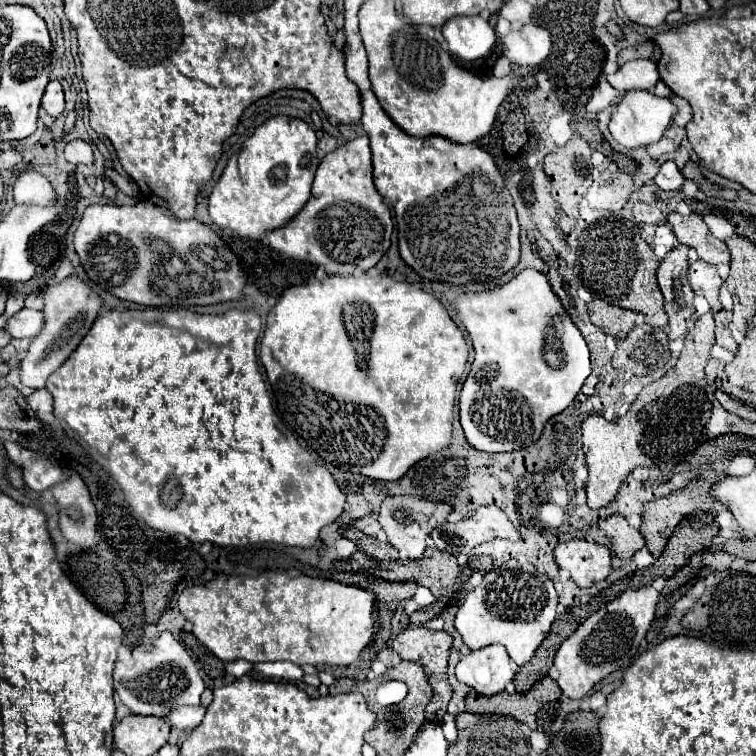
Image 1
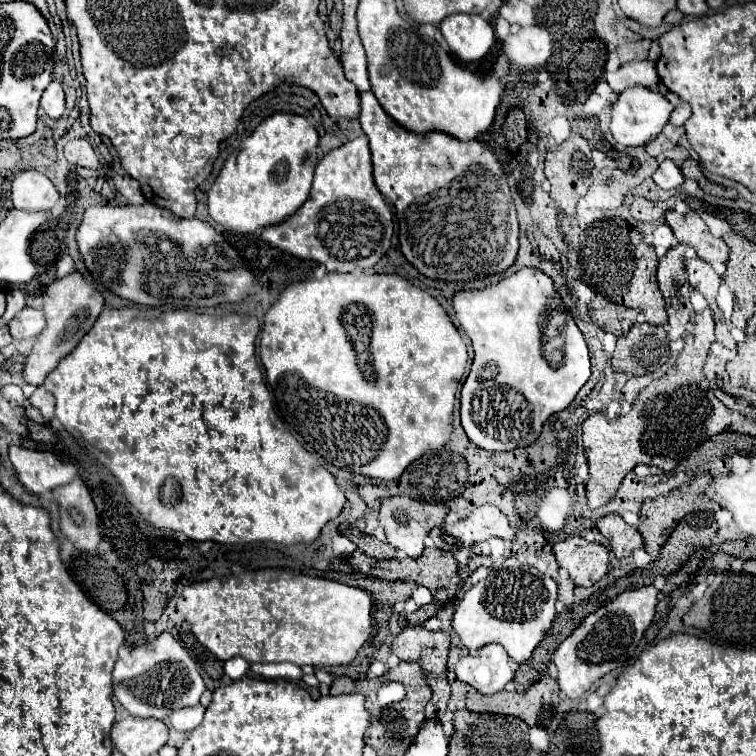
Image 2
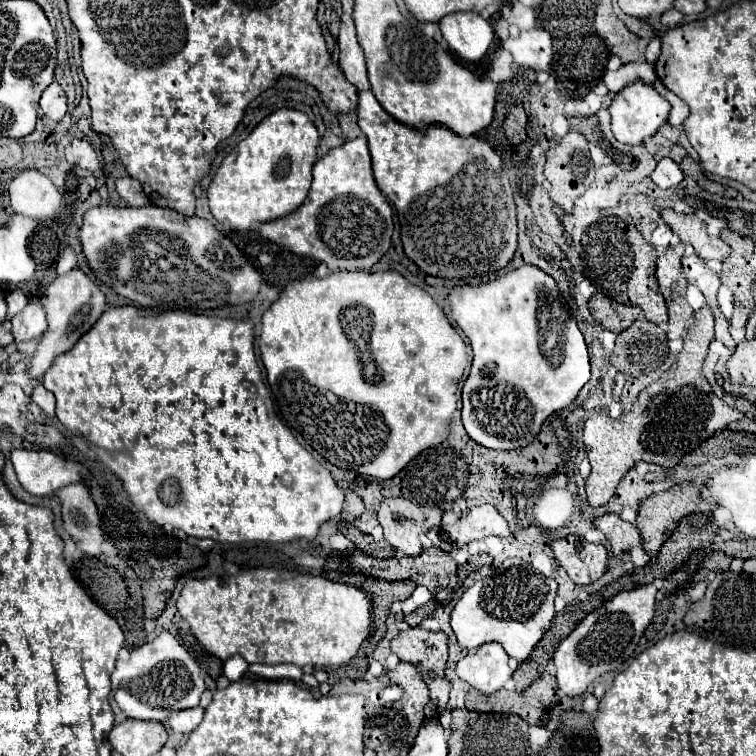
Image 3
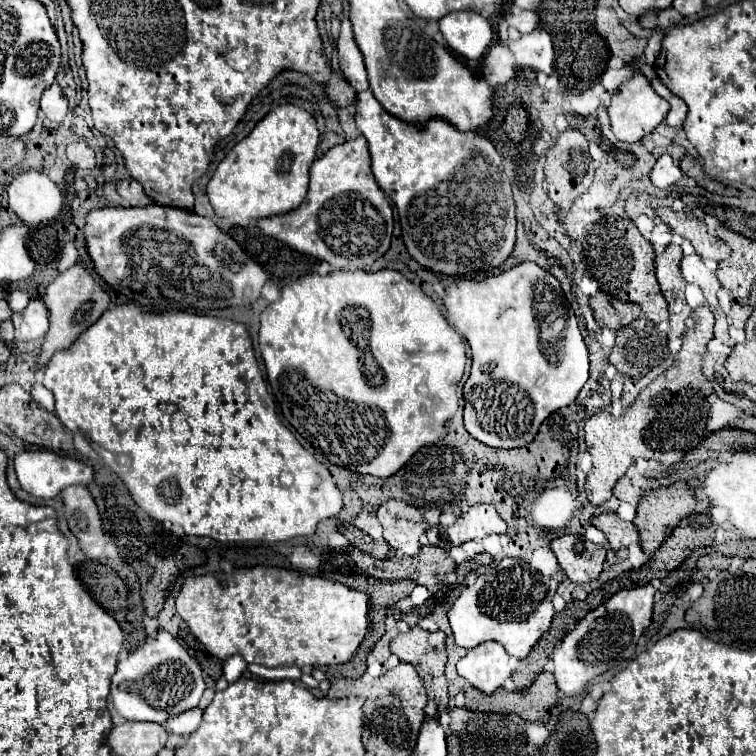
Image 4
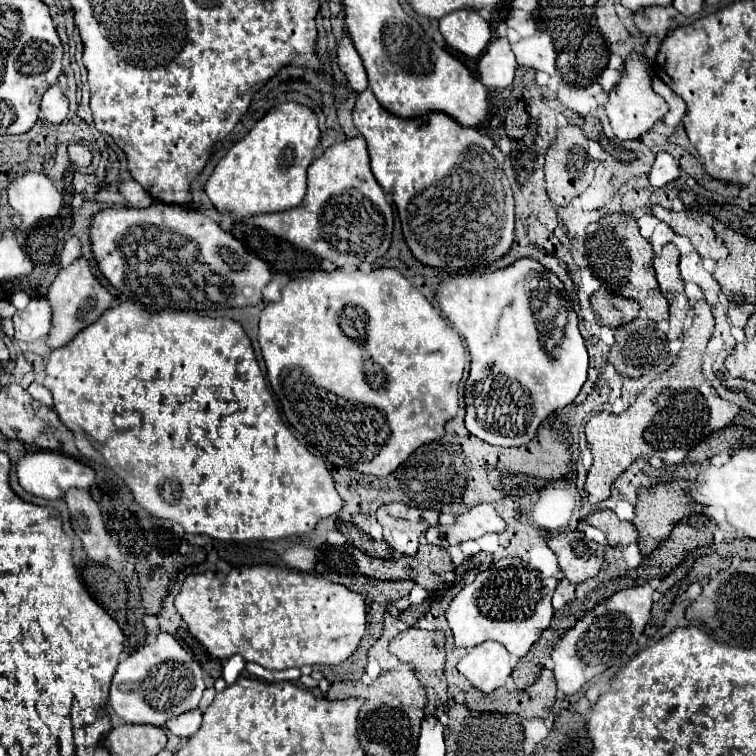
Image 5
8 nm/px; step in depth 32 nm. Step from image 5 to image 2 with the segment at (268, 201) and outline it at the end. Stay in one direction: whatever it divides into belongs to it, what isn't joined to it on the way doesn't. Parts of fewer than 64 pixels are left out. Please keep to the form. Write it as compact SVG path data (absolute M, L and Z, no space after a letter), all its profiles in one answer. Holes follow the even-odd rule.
M274 114L266 118L242 144L228 156L220 176L208 192L210 216L216 224L230 228L236 234L258 234L268 226L276 226L290 218L310 196L314 168L318 164L318 132L304 116L296 114Z

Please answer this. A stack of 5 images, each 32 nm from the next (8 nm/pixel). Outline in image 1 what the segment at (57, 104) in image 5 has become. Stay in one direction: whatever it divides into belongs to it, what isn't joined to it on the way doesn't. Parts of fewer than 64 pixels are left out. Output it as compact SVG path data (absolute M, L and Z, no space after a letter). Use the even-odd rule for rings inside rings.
M52 78L48 82L46 92L44 92L44 98L42 98L42 106L54 118L64 112L64 92L62 92L62 86L60 86L58 80Z

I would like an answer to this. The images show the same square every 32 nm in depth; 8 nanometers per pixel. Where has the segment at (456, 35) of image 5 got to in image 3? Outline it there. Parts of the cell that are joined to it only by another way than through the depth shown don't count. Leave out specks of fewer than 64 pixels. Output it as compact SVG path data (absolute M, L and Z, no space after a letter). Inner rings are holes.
M456 12L440 20L440 30L450 50L468 62L480 60L494 44L494 30L488 20L474 12Z

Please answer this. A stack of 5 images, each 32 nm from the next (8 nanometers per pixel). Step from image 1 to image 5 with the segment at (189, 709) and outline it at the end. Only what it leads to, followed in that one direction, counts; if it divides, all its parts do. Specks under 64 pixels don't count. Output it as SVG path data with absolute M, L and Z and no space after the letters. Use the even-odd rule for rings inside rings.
M196 708L194 712L184 712L184 714L168 720L166 728L180 738L188 738L200 728L200 724L202 724L202 712Z

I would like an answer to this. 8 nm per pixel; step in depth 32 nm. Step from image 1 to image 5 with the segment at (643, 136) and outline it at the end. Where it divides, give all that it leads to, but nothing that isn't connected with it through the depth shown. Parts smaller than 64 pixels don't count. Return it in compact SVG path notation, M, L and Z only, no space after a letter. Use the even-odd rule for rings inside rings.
M630 54L624 64L624 72L626 72L624 78L610 92L610 102L606 104L606 114L610 118L616 138L620 138L620 140L638 140L668 112L668 104L664 102L664 98L660 98L652 90L652 67L653 64L646 62L646 58L642 54Z

